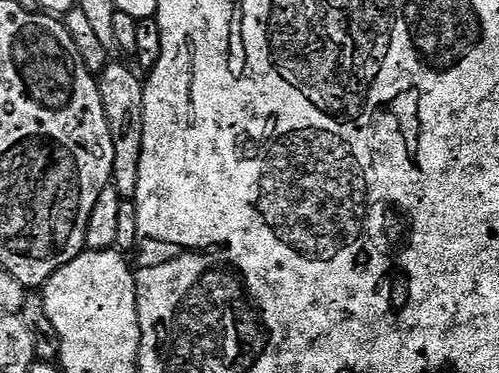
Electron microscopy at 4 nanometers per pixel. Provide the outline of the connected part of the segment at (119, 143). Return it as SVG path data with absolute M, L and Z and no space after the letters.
M111 61L108 62L107 68L97 76L101 105L105 105L105 117L109 125L109 133L113 137L111 177L117 193L124 201L134 200L137 193L137 177L139 176L141 145L143 144L144 80L134 70L132 71L123 63Z

